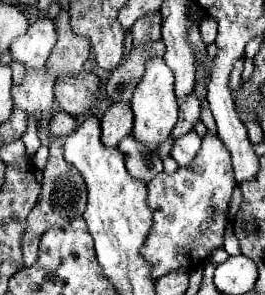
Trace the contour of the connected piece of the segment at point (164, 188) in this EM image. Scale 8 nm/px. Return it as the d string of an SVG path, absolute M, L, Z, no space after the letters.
M207 133L193 165L179 167L177 173L159 173L149 185L149 207L153 211L151 233L141 249L141 255L153 265L153 277L159 279L169 271L193 271L189 263L203 263L213 249L223 247L223 231L231 191L235 189L231 157L217 135Z

